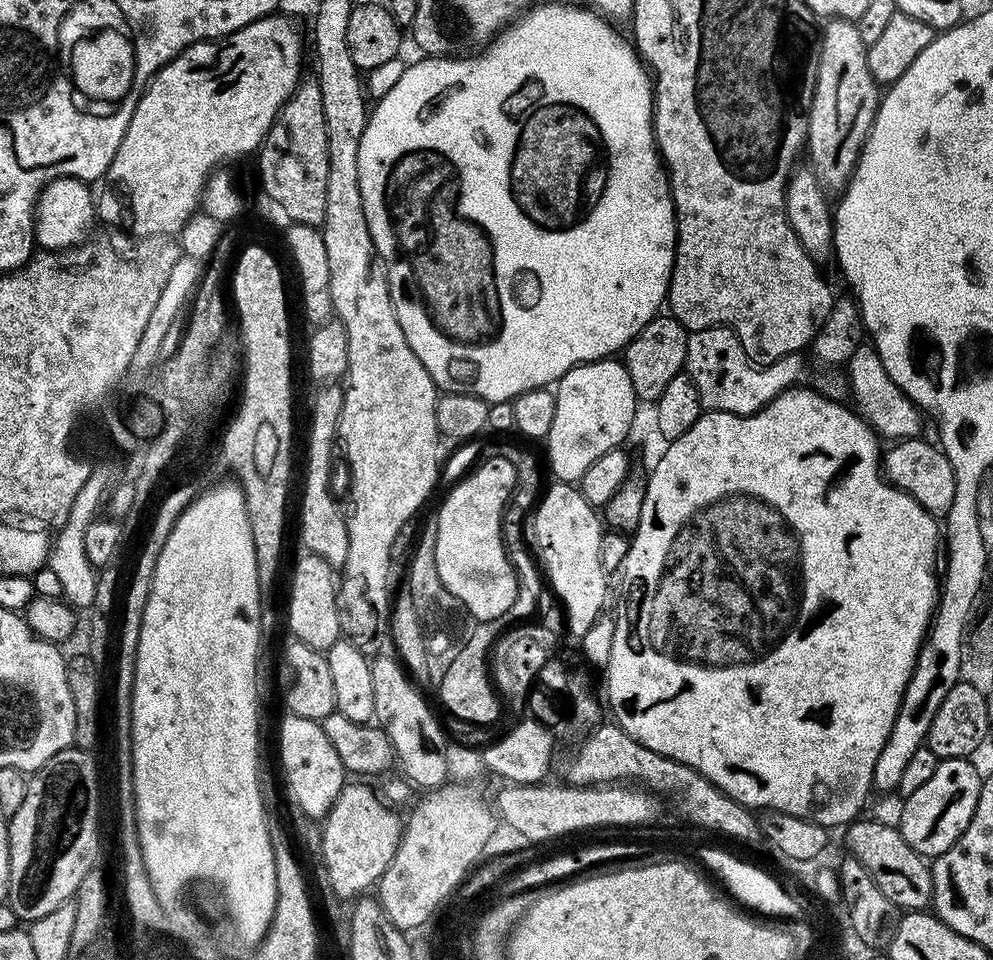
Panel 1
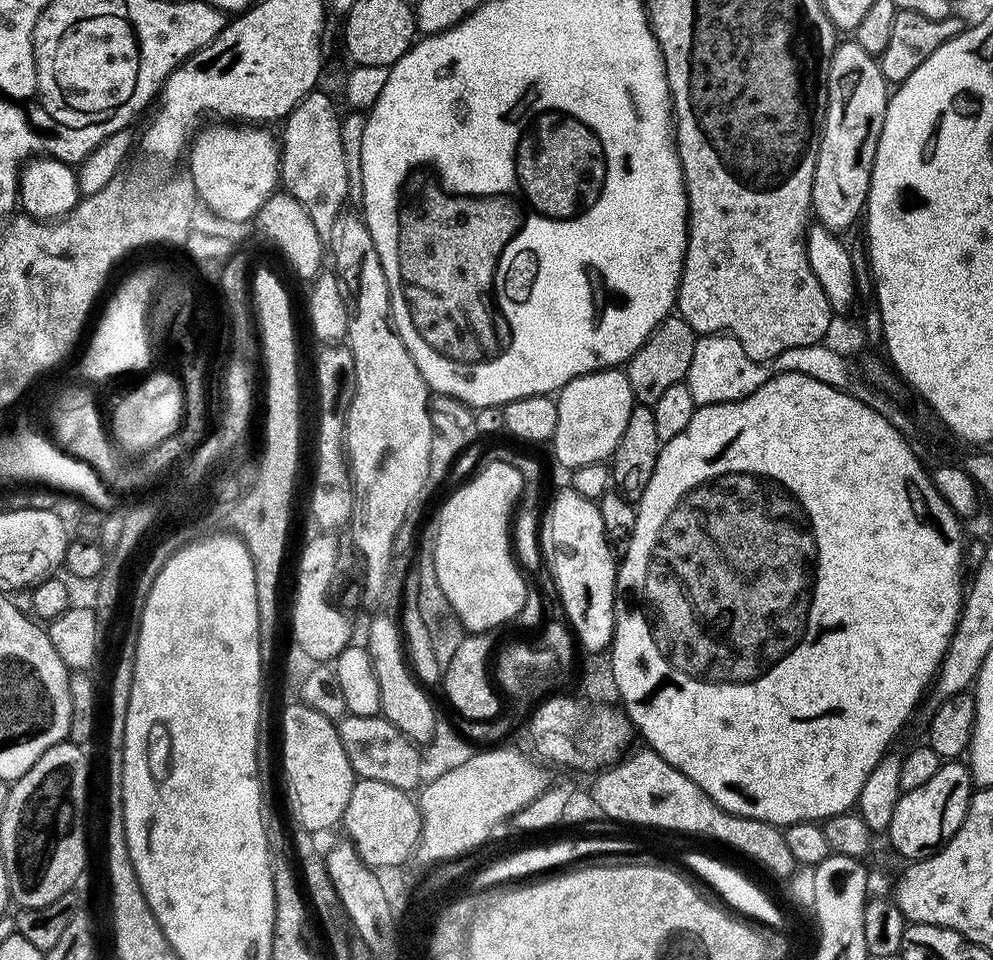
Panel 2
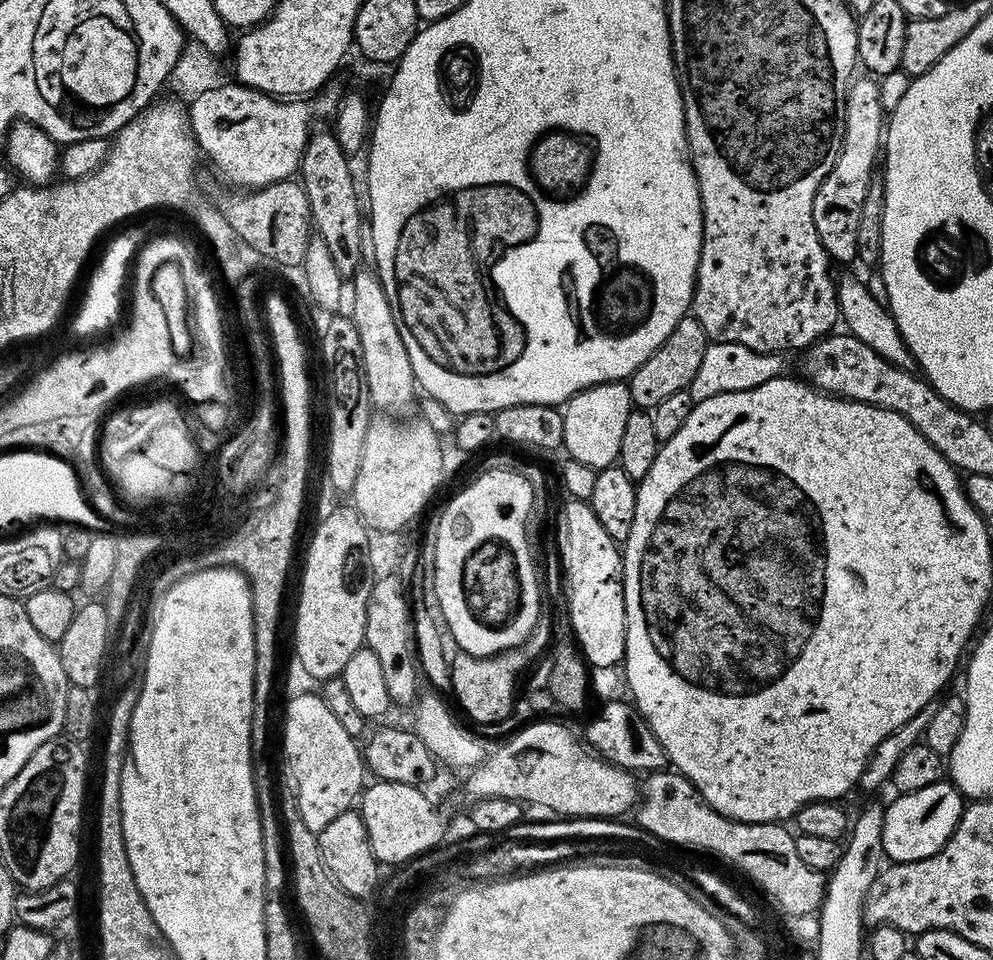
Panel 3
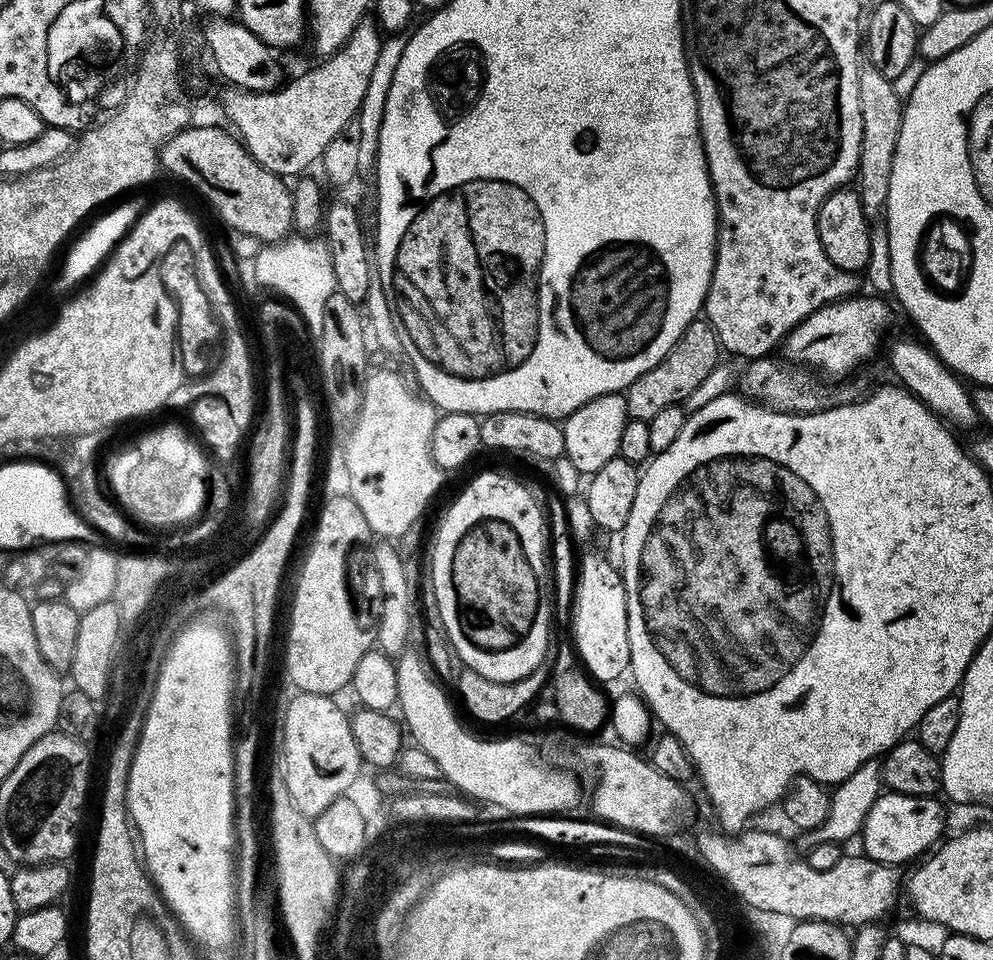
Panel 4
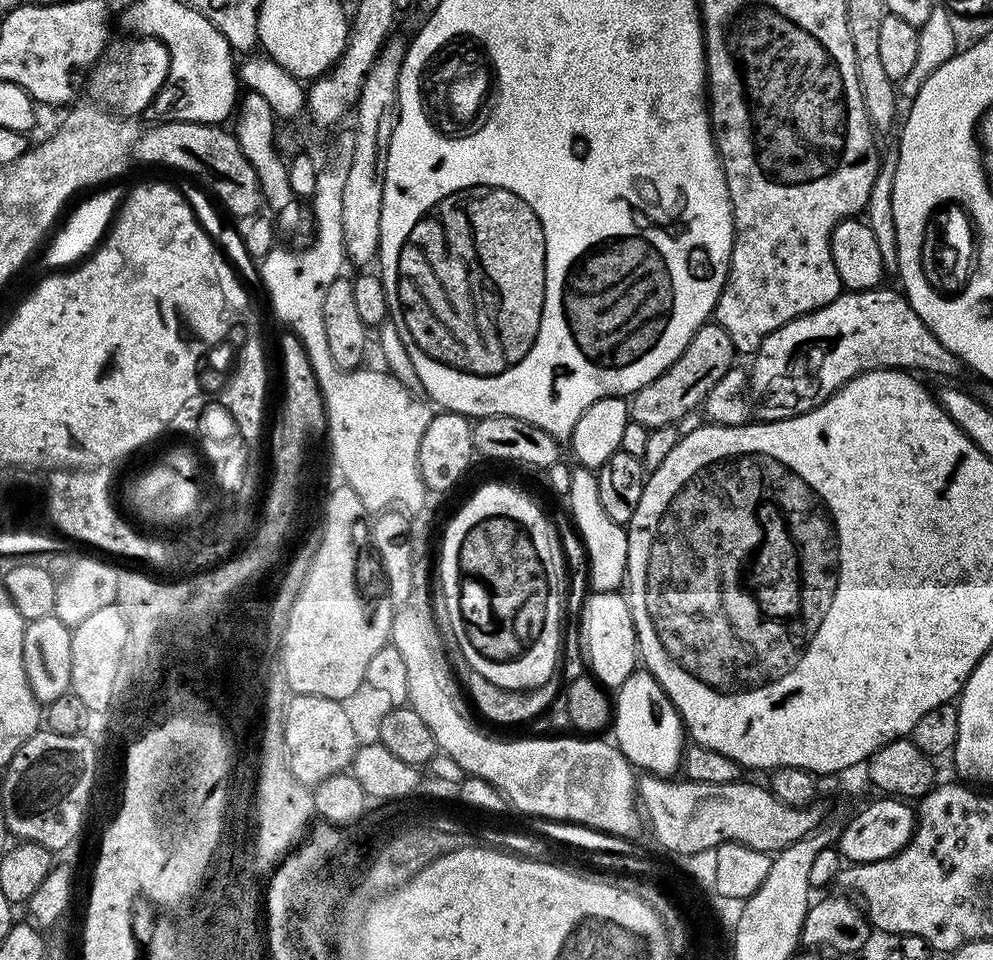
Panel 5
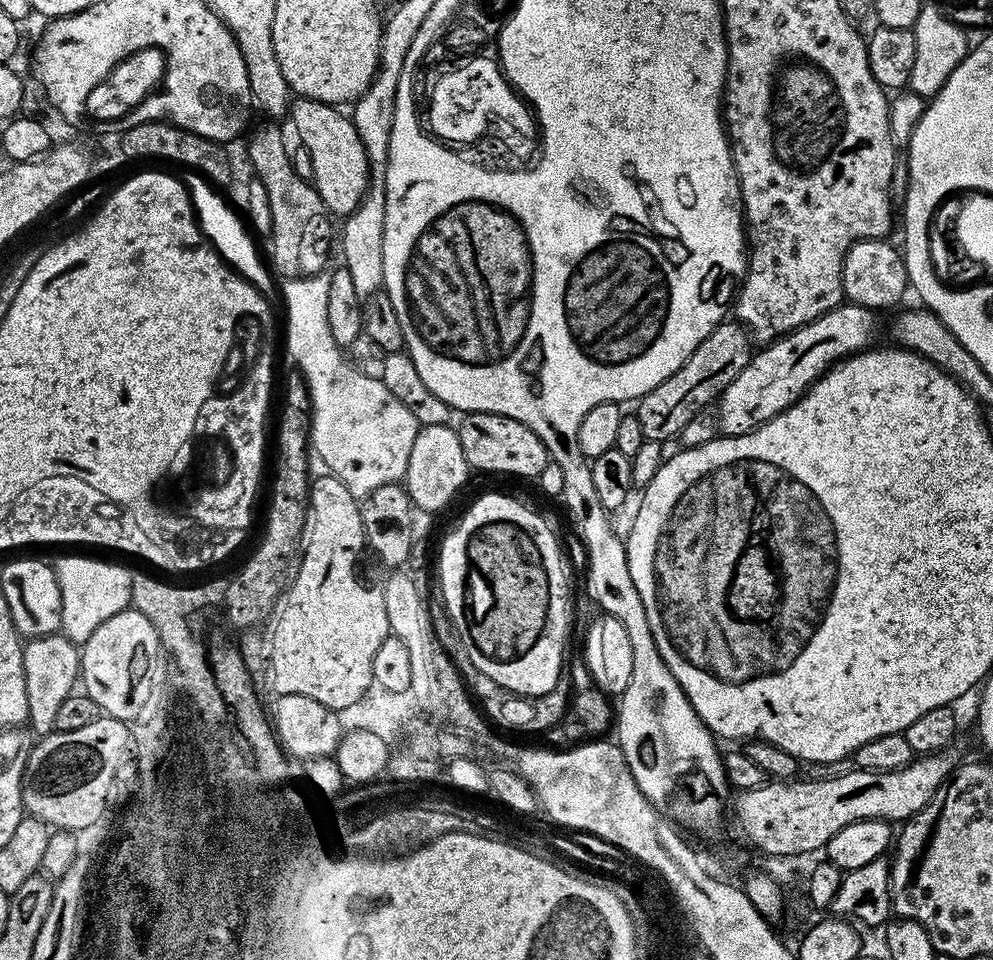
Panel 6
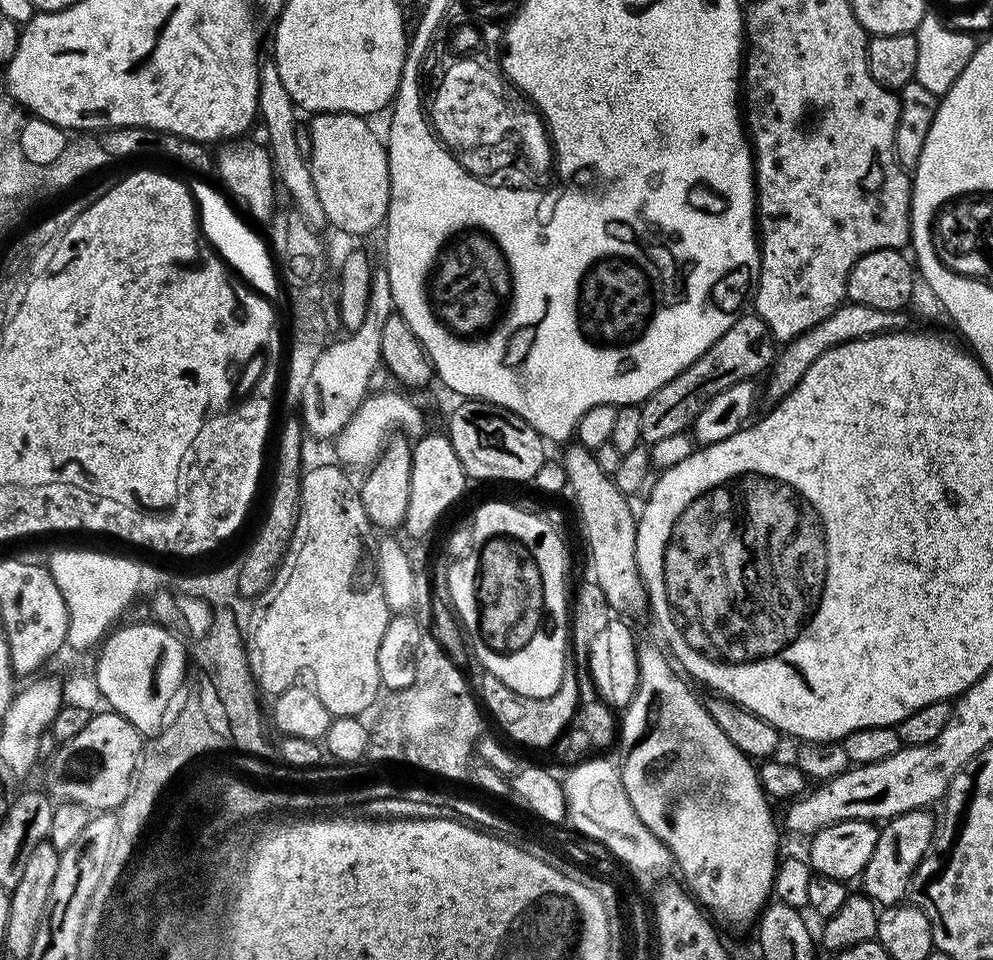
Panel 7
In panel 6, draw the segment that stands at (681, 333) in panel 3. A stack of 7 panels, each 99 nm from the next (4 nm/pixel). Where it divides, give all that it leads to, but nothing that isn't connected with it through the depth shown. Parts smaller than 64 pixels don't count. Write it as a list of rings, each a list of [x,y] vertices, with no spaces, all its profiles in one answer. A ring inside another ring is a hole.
[[[725,322],[716,327],[701,342],[698,350],[694,350],[694,354],[690,354],[690,358],[686,358],[686,362],[682,362],[682,366],[677,372],[670,374],[670,378],[666,378],[666,382],[658,382],[658,386],[654,386],[654,390],[650,390],[646,395],[640,397],[635,405],[634,414],[638,418],[638,422],[642,422],[644,439],[667,442],[671,436],[672,439],[679,437],[680,431],[696,414],[707,409],[713,402],[719,401],[724,388],[730,386],[730,382],[734,382],[734,378],[738,378],[738,374],[742,374],[742,370],[746,370],[746,366],[752,361],[753,355],[754,341],[743,324]]]

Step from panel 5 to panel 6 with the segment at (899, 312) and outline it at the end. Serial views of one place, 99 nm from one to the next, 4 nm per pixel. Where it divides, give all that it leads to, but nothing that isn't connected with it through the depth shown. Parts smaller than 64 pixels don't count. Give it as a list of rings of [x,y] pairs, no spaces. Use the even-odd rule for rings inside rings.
[[[846,302],[814,322],[763,345],[753,355],[746,370],[742,370],[742,374],[738,374],[738,378],[734,378],[734,382],[730,382],[720,395],[719,431],[725,436],[741,436],[782,414],[833,364],[867,349],[873,343],[874,316],[871,309]]]

